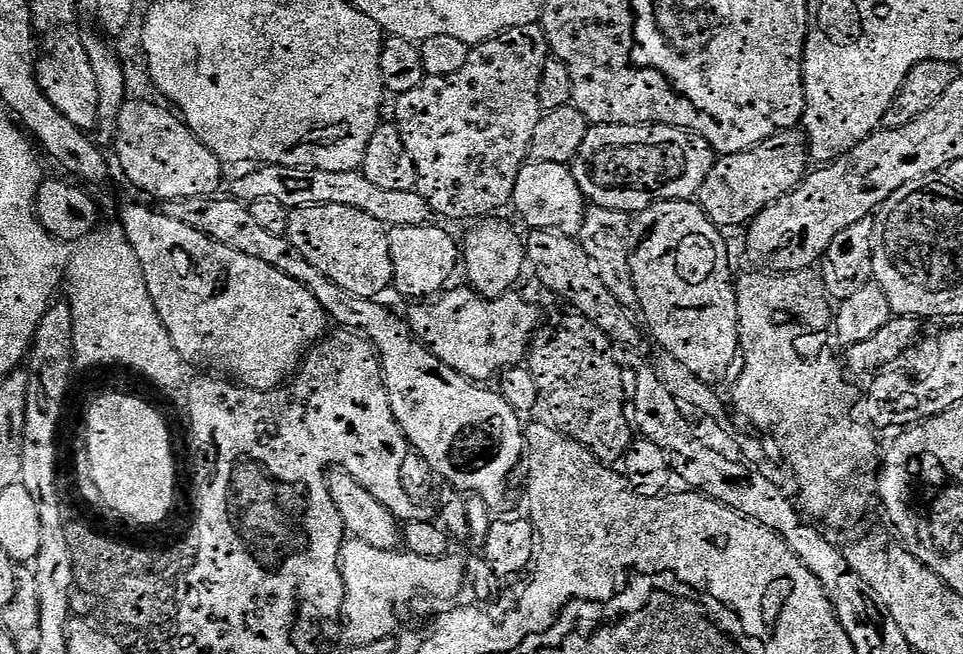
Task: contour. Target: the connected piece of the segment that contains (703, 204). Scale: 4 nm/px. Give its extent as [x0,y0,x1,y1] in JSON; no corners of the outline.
[698,130,810,230]

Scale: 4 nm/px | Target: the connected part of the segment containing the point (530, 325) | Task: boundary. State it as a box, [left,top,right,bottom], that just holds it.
[406,286,540,382]

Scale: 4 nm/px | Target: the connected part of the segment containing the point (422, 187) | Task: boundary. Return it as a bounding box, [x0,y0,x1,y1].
[394,23,550,222]

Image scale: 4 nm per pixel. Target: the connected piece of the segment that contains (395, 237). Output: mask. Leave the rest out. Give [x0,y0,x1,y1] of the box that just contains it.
[388,222,462,298]

